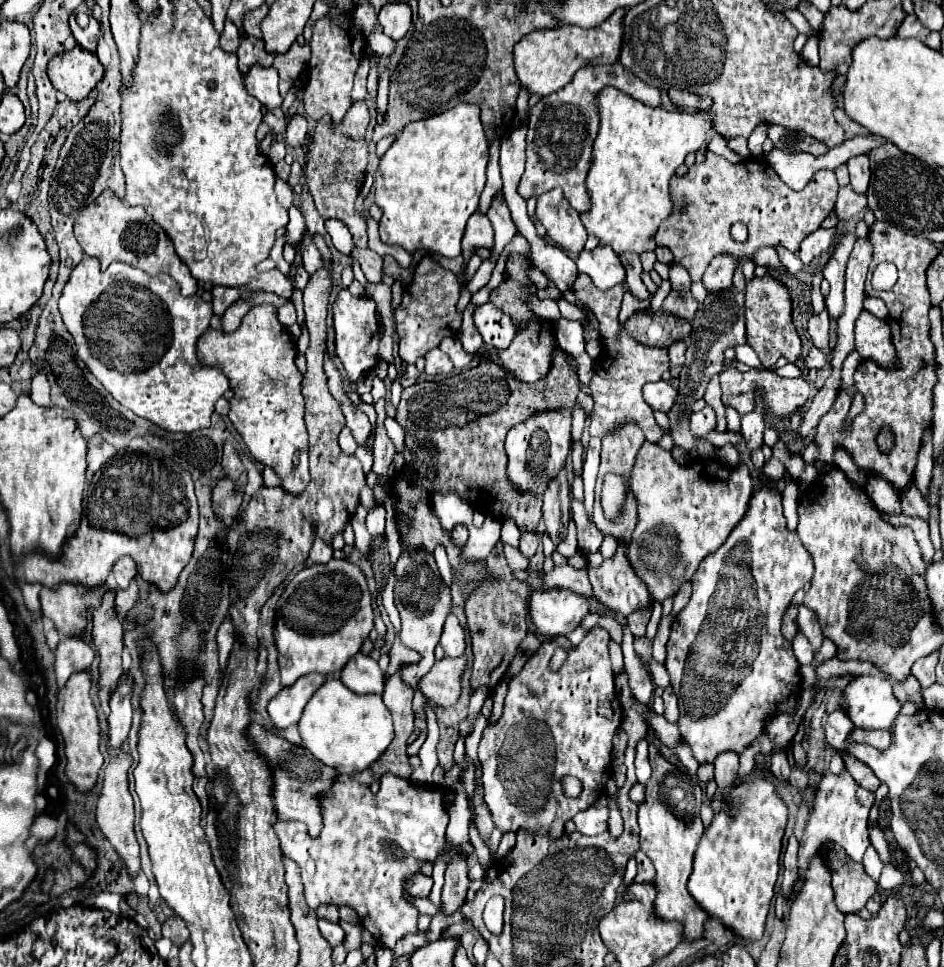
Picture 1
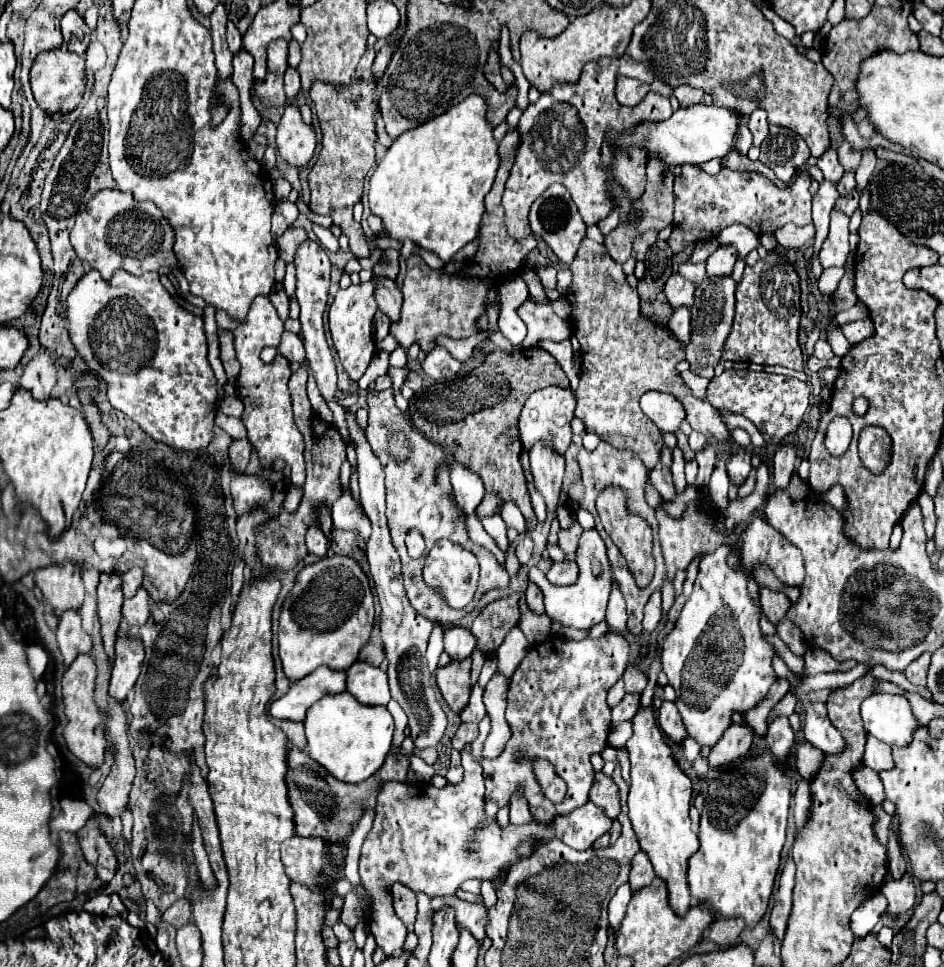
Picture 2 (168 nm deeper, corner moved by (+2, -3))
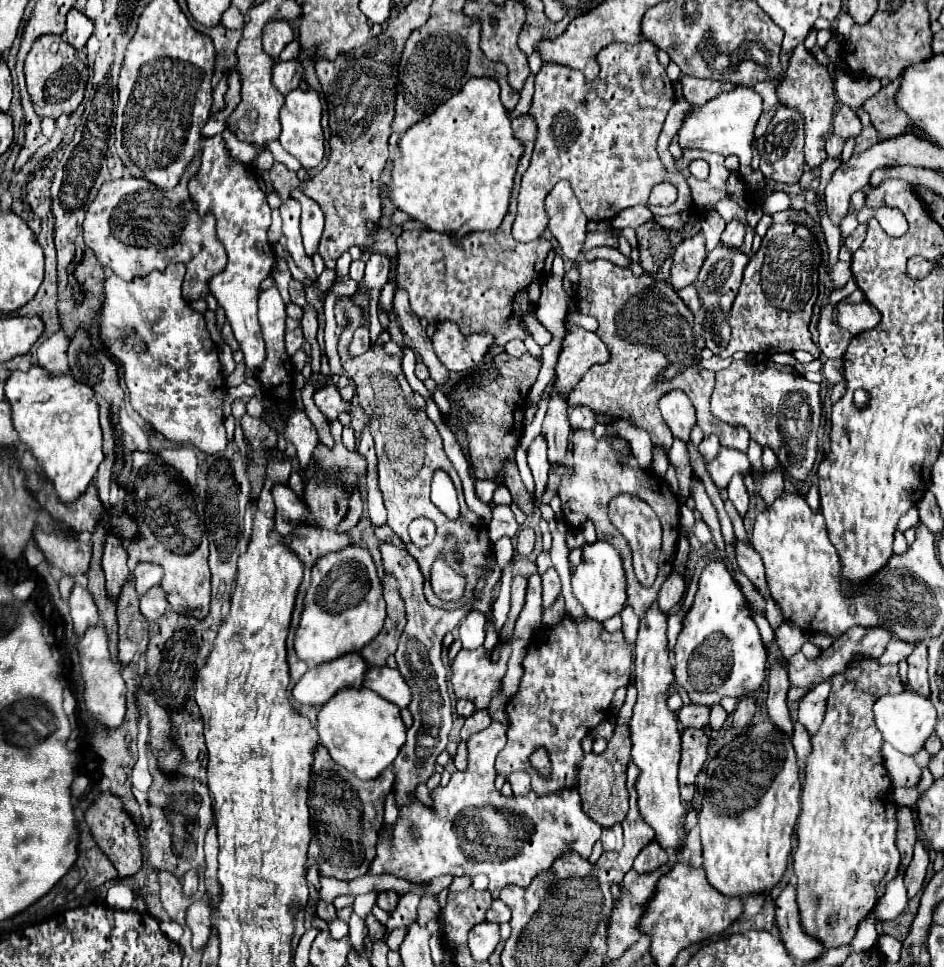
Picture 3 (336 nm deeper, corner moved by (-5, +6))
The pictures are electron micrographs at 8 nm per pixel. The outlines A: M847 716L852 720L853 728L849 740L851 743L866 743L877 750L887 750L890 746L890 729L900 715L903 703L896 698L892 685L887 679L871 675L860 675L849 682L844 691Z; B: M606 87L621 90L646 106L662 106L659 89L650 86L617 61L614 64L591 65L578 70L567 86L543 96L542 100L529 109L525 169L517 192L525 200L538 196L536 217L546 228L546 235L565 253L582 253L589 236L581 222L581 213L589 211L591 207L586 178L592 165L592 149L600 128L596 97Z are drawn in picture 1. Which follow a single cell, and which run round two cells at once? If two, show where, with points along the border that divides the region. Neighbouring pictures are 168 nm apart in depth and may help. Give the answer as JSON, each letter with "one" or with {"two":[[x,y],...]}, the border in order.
{"A":{"two":[[855,727],[872,728],[889,730]]},"B":{"two":[[538,196],[544,191],[557,186],[567,201],[580,213]]}}

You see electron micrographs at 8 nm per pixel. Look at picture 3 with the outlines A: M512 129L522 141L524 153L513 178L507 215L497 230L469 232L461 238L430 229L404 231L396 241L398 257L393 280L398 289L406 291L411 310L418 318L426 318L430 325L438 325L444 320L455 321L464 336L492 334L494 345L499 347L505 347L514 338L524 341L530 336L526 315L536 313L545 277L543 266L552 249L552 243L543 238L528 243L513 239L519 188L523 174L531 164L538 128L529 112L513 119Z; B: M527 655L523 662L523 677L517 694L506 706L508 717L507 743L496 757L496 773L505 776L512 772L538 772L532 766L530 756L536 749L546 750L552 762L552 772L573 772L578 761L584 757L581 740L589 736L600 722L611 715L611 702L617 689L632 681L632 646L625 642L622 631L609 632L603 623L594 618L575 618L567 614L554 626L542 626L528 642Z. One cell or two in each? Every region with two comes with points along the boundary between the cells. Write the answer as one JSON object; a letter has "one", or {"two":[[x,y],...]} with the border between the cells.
{"A":"one","B":"one"}

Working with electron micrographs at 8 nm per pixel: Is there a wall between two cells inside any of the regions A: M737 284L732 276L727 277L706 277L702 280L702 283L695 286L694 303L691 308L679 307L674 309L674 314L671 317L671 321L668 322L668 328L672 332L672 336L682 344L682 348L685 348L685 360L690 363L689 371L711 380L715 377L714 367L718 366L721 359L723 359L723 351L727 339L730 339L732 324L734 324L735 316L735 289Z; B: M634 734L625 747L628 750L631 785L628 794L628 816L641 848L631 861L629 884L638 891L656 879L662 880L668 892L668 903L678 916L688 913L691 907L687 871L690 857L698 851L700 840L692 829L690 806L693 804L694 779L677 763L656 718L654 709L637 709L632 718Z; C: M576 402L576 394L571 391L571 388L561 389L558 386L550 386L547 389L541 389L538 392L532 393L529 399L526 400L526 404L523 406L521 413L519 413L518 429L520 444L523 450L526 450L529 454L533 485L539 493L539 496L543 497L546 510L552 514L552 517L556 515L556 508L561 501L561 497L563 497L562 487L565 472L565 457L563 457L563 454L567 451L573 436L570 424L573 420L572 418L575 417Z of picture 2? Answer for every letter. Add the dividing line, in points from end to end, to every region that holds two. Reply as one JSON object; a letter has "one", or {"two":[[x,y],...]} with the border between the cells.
{"A":{"two":[[689,308],[690,333],[688,344],[684,347]]},"B":{"two":[[641,849],[649,859],[649,863],[657,878]]},"C":{"two":[[528,452],[536,443],[541,443],[547,448],[562,454]]}}

